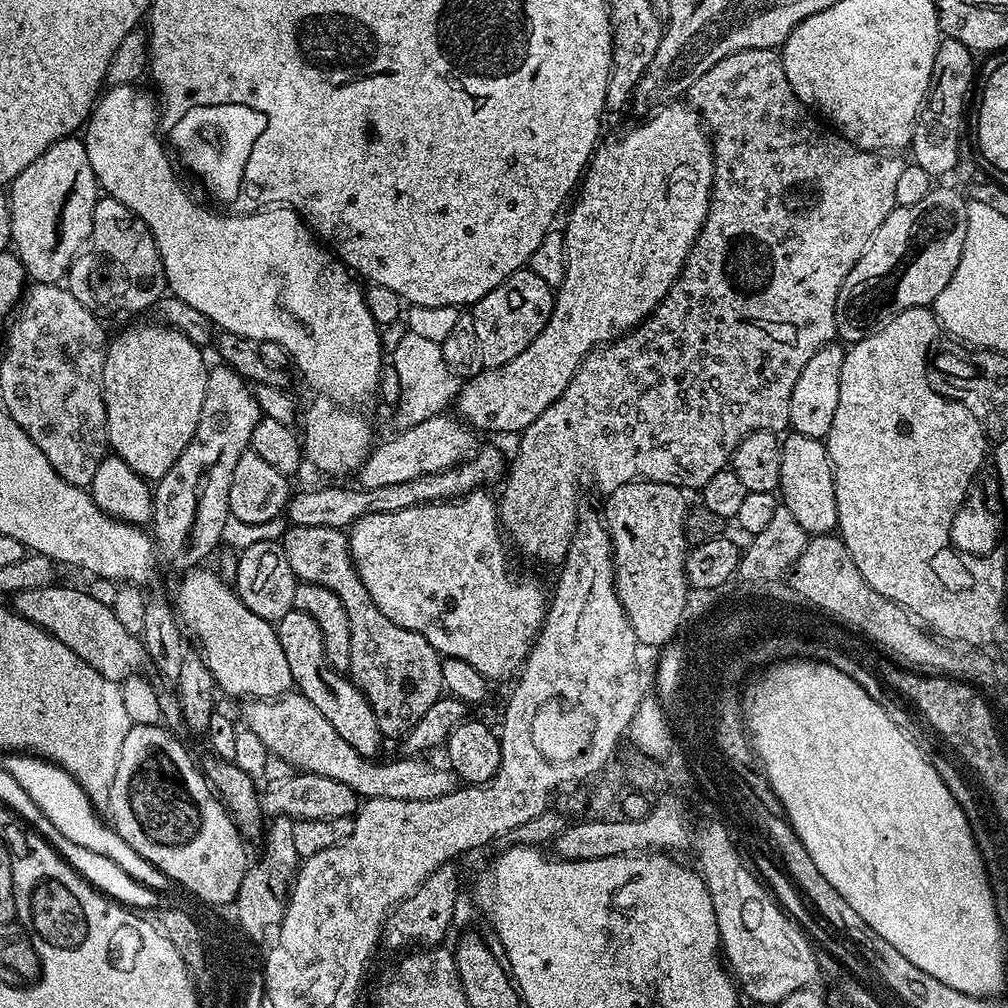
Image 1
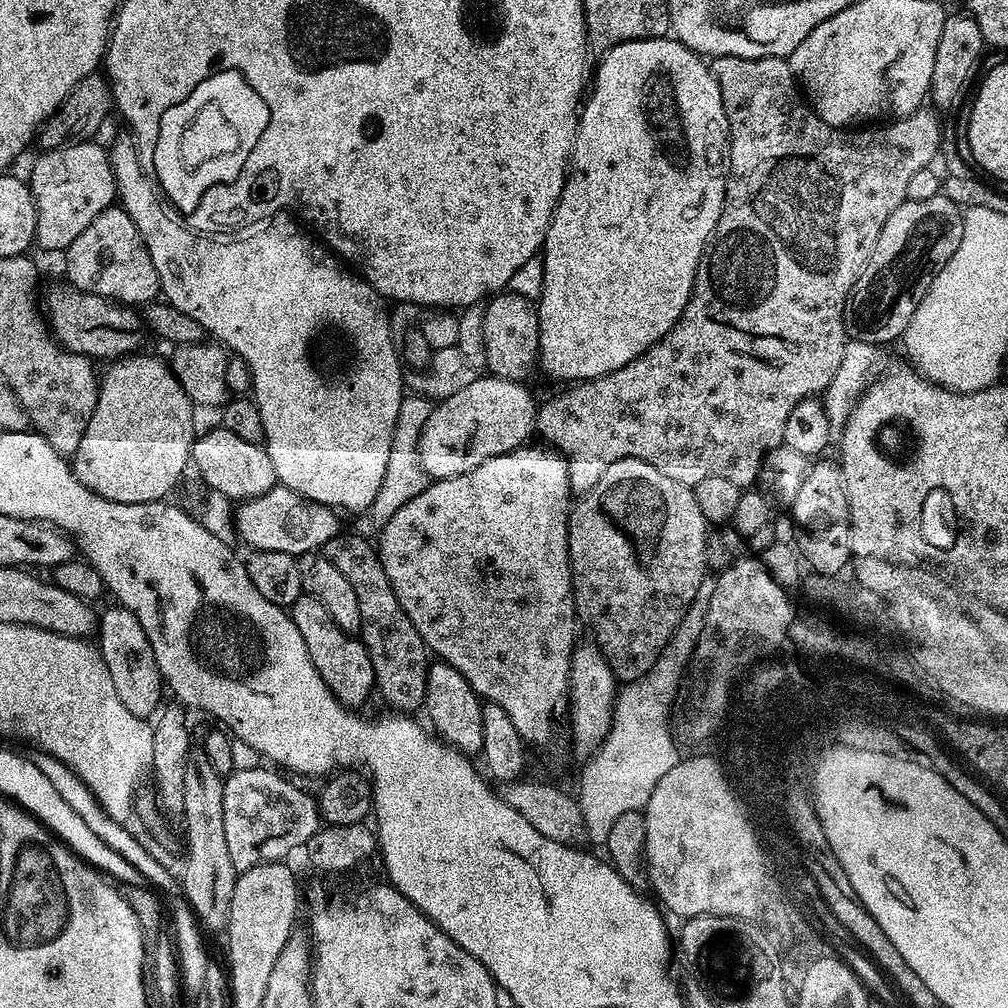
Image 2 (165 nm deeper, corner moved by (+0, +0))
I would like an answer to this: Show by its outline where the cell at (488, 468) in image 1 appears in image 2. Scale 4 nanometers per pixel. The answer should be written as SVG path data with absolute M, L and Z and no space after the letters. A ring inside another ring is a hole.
M283 486L272 488L258 498L237 503L234 508L235 535L257 552L281 552L297 558L305 552L323 549L341 535L341 517L337 509L308 500L302 494Z

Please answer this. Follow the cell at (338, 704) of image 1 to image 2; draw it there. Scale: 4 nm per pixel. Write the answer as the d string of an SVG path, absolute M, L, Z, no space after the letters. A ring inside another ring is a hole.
M299 596L290 606L290 615L294 626L298 626L298 634L302 634L306 642L310 662L314 662L314 670L318 670L322 682L345 708L359 709L359 704L366 703L368 695L373 695L376 687L374 666L363 640L341 630L334 618L330 618L326 606L322 606L322 602L318 602L313 596Z

